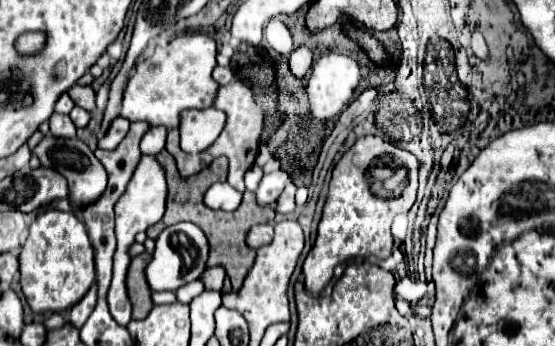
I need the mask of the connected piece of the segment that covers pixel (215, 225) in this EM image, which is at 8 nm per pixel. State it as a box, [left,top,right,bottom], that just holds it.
[157,152,275,291]

